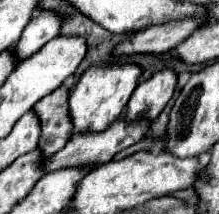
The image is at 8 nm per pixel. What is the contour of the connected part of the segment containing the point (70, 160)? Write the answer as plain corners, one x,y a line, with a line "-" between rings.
117,119
103,133
85,133
85,135
79,135
79,137
71,137
61,151
57,151
55,155
47,157
47,171
51,173
51,171
57,171
57,169
67,169
67,167
93,169
97,165
103,165
103,163
111,161
113,155
119,153
121,149
125,149
125,147
135,145
137,141
141,141
147,131
149,131
149,121
135,121
135,123
127,125
123,119

